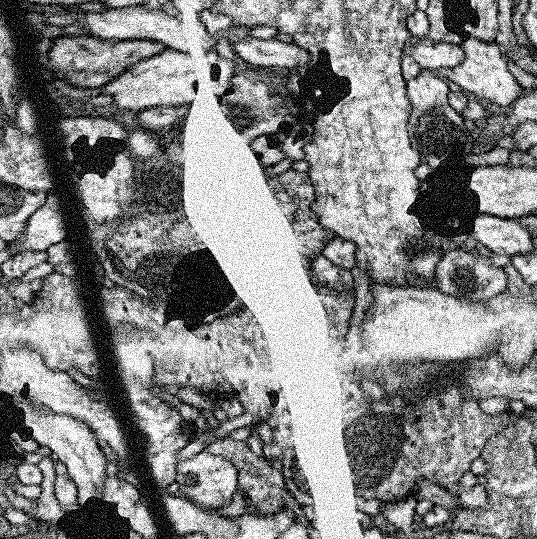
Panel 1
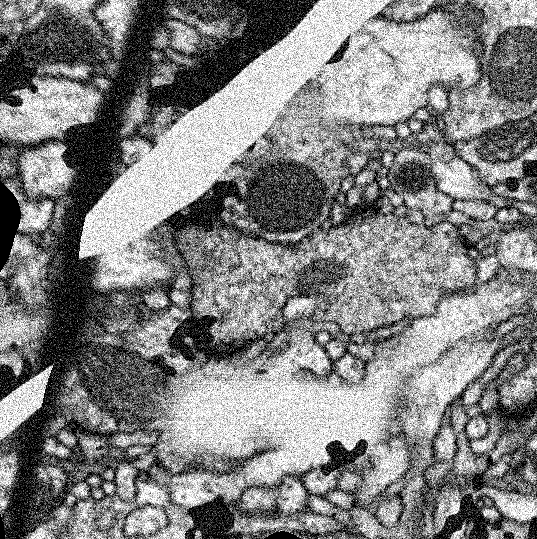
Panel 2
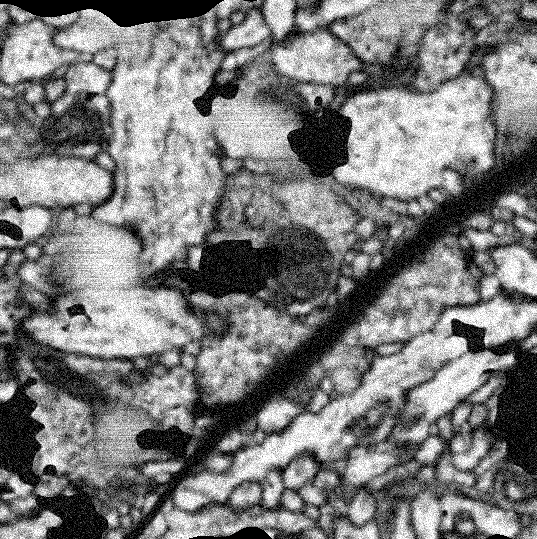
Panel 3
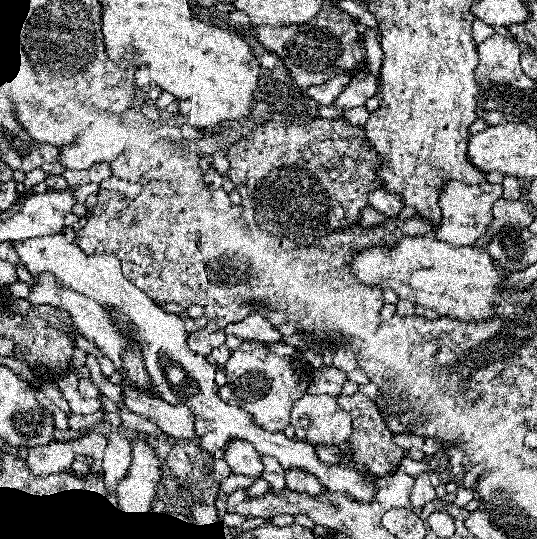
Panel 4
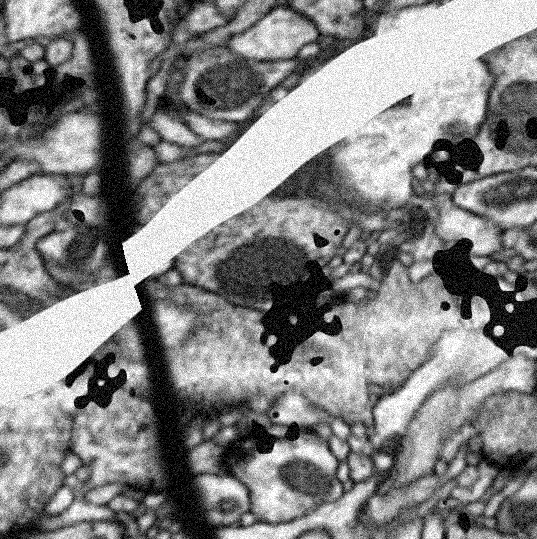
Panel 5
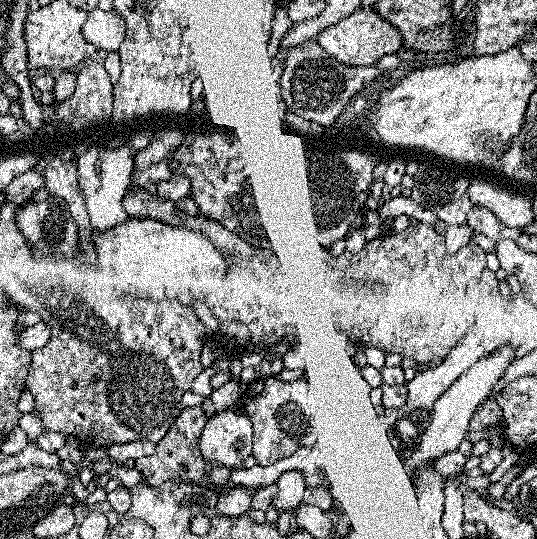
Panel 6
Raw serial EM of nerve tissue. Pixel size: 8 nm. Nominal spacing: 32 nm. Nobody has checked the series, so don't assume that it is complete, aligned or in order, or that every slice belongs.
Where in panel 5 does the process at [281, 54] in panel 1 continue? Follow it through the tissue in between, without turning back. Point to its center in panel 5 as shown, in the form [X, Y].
[204, 18]

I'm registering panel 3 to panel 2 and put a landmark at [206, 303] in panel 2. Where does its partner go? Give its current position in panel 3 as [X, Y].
[211, 365]

